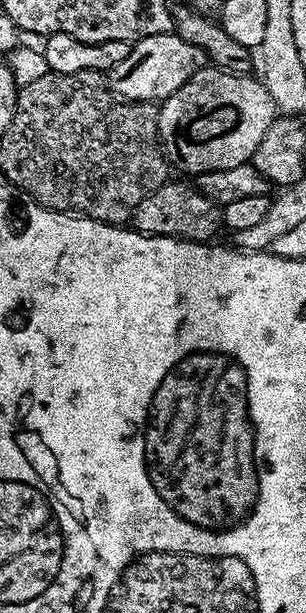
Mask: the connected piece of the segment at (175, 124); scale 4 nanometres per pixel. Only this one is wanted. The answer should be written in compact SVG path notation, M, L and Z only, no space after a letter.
M205 65L201 67L182 89L178 89L172 96L163 100L158 107L158 133L160 145L164 148L164 155L169 164L180 171L185 171L188 177L195 177L210 170L233 169L235 166L249 162L262 137L271 123L278 116L274 101L259 78L252 79L251 74L232 74L217 66Z

